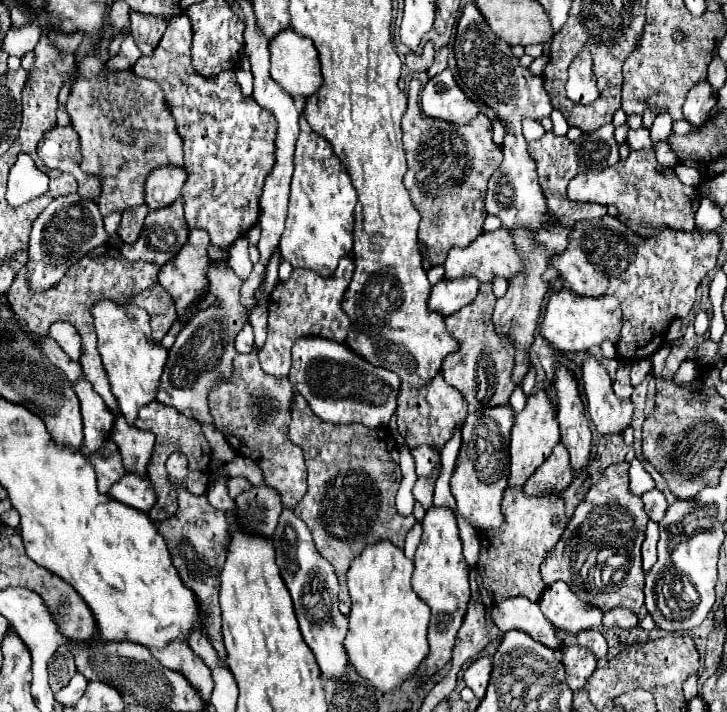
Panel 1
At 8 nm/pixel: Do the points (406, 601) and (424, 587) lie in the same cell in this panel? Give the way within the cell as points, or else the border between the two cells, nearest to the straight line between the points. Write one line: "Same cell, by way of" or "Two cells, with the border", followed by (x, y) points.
Two cells, with the border (413, 560), (412, 588), (417, 597), (424, 600), (431, 610), (427, 635), (429, 650), (427, 658), (424, 658), (422, 665)

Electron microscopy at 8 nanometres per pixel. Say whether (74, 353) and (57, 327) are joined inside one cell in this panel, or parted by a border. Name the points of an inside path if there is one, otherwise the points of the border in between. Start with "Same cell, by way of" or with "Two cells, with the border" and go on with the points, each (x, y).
Same cell, by way of (71, 340)

